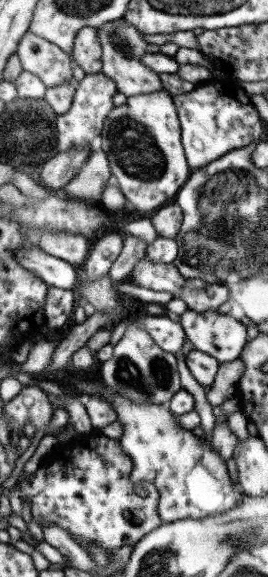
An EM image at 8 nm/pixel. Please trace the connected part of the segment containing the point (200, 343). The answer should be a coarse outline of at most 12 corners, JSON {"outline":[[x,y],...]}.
{"outline":[[217,311],[179,316],[193,349],[219,364],[239,358],[246,325]]}

